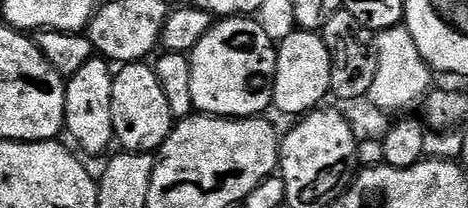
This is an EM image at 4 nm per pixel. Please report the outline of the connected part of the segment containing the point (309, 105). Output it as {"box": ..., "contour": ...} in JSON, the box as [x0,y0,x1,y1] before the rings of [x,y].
{"box":[272,30,332,118],"contour":[[[292,30],[292,33],[285,38],[284,41],[279,41],[276,49],[276,73],[274,74],[274,86],[272,87],[272,103],[275,111],[285,112],[286,115],[292,116],[291,118],[300,118],[305,114],[321,107],[325,103],[324,99],[329,99],[332,87],[330,86],[330,50],[326,50],[326,42],[323,35],[316,30]]]}

